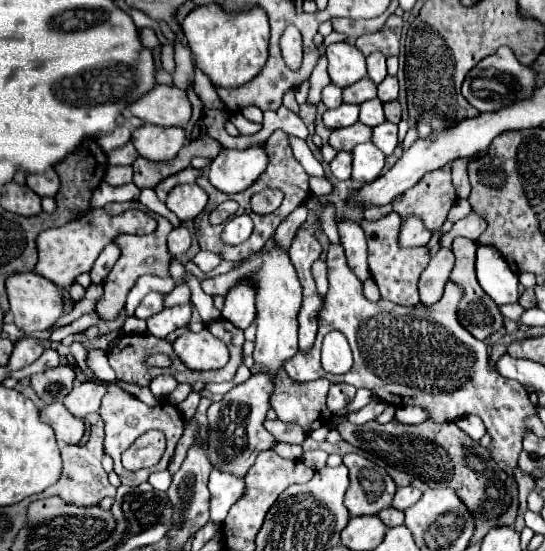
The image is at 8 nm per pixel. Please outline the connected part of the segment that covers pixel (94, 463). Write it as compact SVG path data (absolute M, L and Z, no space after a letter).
M99 419L95 425L91 425L91 433L89 433L89 441L85 445L75 445L75 447L63 447L61 449L61 459L63 459L63 469L61 469L61 477L55 485L51 485L49 489L45 489L43 493L37 495L37 499L45 499L45 497L61 497L65 503L77 505L77 507L91 507L97 505L103 497L115 497L115 487L109 483L107 473L101 467L101 459L103 459L103 419Z

